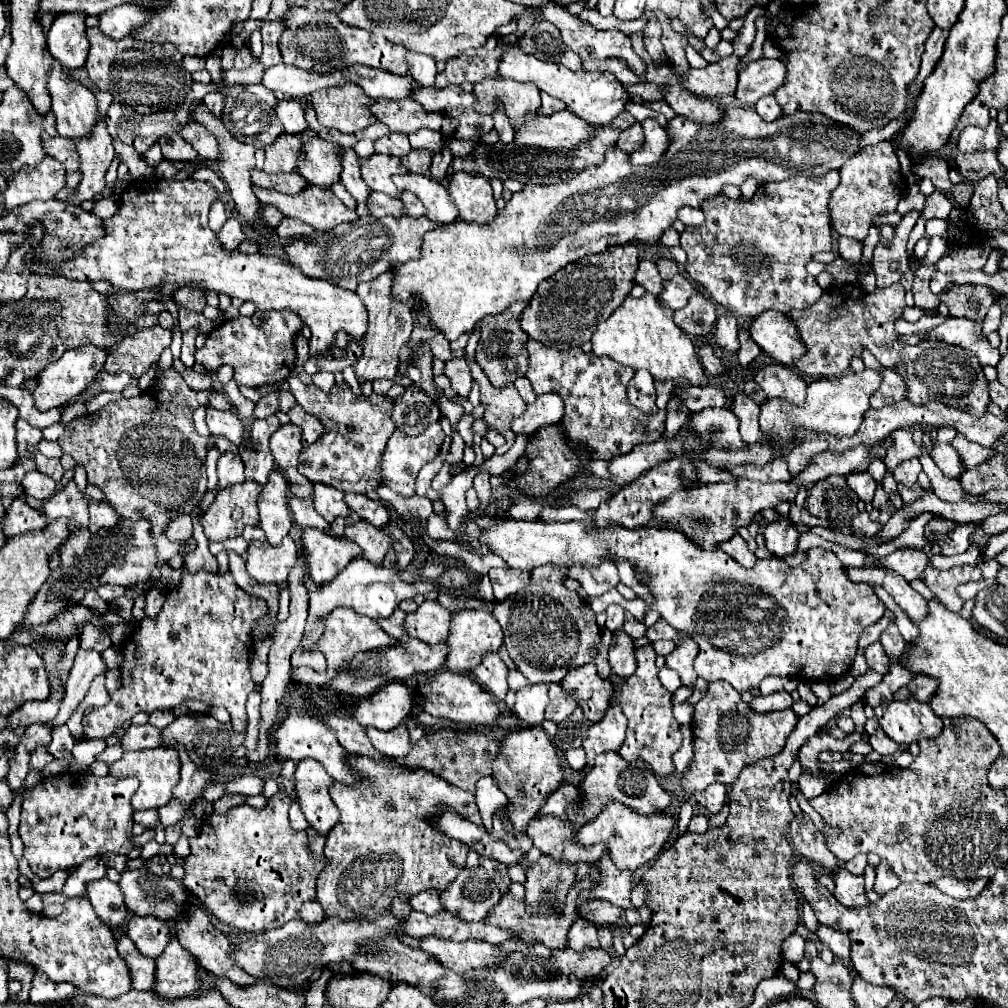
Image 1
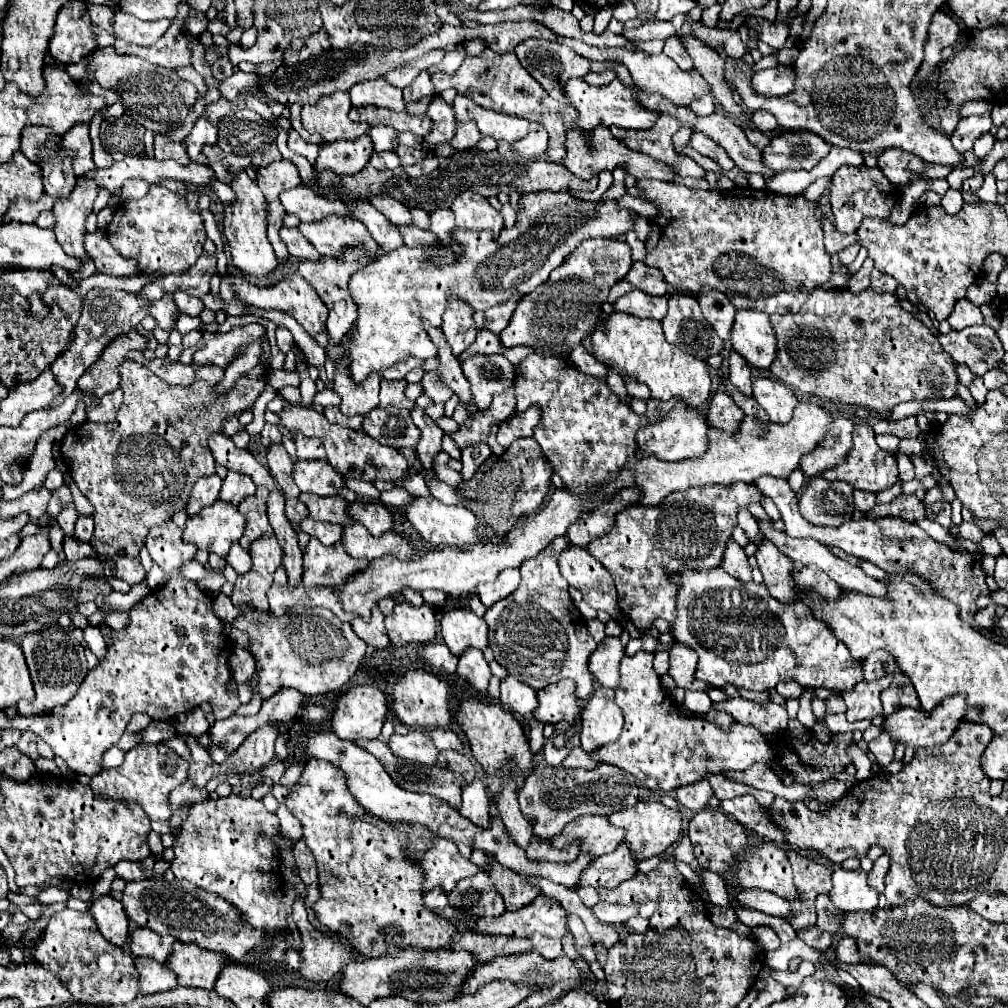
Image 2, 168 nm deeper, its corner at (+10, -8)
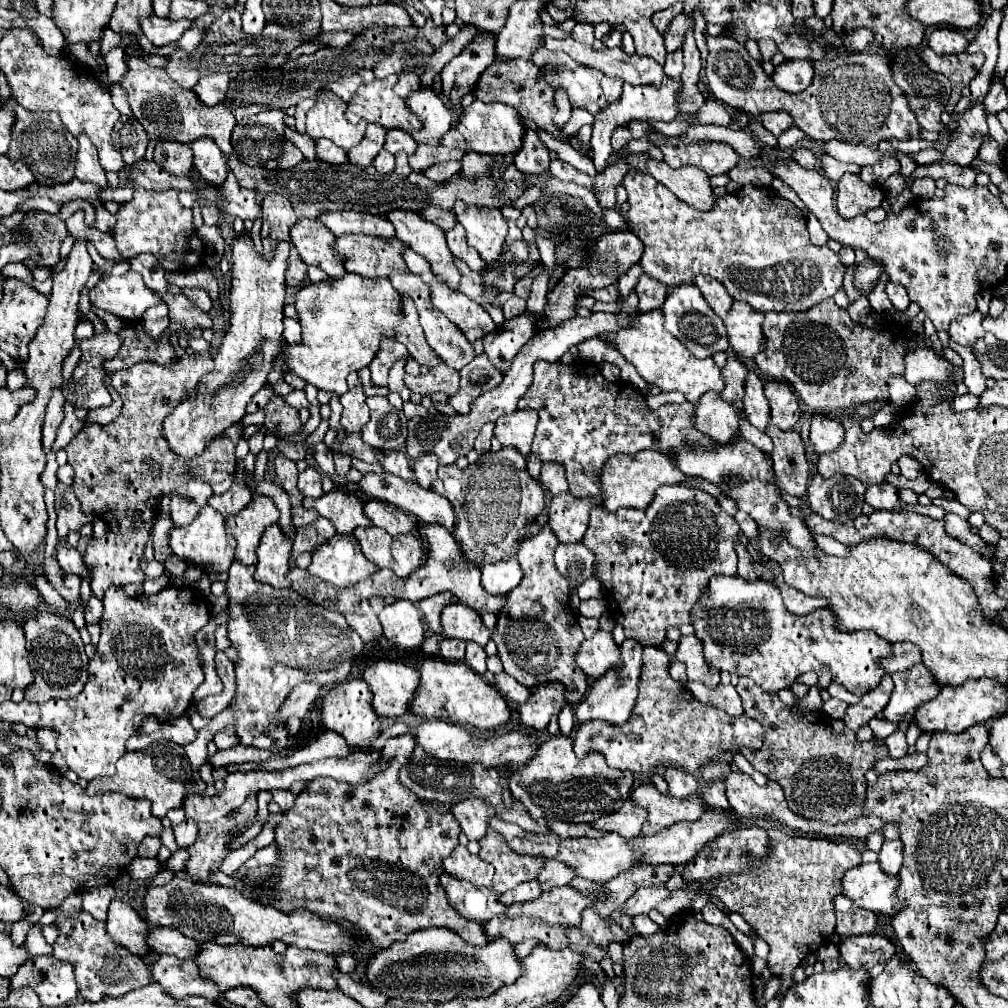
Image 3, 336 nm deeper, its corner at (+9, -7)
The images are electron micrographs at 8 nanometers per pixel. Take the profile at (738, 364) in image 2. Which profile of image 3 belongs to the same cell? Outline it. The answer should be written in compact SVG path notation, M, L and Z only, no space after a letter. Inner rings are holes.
M749 371L749 375L747 375L743 405L745 405L749 423L763 433L771 423L771 409L769 409L767 397L763 393L763 383L753 371Z

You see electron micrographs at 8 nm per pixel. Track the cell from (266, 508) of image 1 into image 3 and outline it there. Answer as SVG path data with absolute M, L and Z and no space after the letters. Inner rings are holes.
M259 495L253 499L239 515L233 515L231 519L225 521L227 533L235 537L237 547L235 547L235 559L245 563L245 565L255 565L257 563L257 547L261 541L261 535L267 525L279 521L279 509L275 507L271 497Z

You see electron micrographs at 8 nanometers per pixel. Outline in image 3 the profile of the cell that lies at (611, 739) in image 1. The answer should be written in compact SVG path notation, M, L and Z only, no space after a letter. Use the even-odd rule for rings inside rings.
M625 639L619 649L621 649L621 663L617 665L617 669L609 669L605 675L595 679L589 693L585 695L583 703L579 703L575 707L575 717L579 719L579 723L589 721L589 719L603 719L607 723L621 725L629 719L635 699L637 699L637 681L639 681L639 673L641 673L643 645L639 645L631 639Z

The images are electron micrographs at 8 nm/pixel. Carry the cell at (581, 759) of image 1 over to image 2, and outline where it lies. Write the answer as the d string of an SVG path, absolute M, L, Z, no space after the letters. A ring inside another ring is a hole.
M644 650L622 658L620 685L615 690L615 702L625 720L620 738L594 756L586 756L580 748L574 748L562 762L564 768L596 768L598 764L614 764L636 776L650 790L666 794L702 780L708 772L718 774L724 768L744 770L754 762L772 760L772 748L756 728L732 724L732 728L724 732L718 726L704 722L702 716L688 718L676 704L674 696L662 688L660 676L652 668L652 660L654 654Z

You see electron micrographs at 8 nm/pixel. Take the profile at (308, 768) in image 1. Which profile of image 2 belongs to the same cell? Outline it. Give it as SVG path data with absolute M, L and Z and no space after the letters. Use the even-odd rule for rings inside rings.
M314 758L304 764L300 780L286 798L286 806L302 822L302 838L318 864L320 900L314 904L314 912L326 928L346 938L358 952L368 958L394 956L400 952L400 948L416 948L418 952L426 952L446 948L446 944L450 944L454 928L450 928L448 920L438 918L434 912L424 908L420 888L422 870L416 868L416 864L410 864L406 858L406 854L424 852L430 846L434 840L430 832L422 832L422 828L402 828L398 824L388 824L386 830L380 830L366 822L366 810L360 804L354 804L354 798L346 792L346 780L342 780L342 772Z

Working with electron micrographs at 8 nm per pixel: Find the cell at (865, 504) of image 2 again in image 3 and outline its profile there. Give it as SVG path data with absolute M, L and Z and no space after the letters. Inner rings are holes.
M881 483L881 485L871 485L865 495L867 503L873 505L875 509L895 509L899 503L899 493L895 487Z

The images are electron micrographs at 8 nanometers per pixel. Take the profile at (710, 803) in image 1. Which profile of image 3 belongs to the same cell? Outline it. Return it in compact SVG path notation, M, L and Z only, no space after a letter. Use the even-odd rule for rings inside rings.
M665 767L663 777L669 785L669 793L675 797L687 797L687 795L695 795L699 791L699 781L695 779L695 775L687 773L679 767Z

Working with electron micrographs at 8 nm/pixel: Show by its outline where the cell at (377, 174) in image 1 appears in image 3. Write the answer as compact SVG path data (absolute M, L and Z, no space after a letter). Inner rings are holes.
M397 209L387 213L387 219L395 225L397 239L425 257L431 265L433 275L441 279L451 291L457 291L461 273L453 263L453 255L445 243L443 231L435 223L429 223L419 213L411 211Z

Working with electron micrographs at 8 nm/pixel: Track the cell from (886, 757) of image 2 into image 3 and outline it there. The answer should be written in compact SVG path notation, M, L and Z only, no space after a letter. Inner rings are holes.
M897 731L897 733L889 735L885 739L885 745L889 747L889 755L891 757L903 757L903 755L907 755L907 741L905 741L905 733L903 731Z

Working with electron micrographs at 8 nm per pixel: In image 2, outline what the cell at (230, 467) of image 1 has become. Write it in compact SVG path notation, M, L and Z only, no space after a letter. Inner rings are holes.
M218 474L198 478L196 484L194 484L194 488L192 488L190 500L188 500L188 504L186 504L188 516L198 514L198 512L200 512L202 508L206 508L206 506L212 506L212 504L218 500L220 488L222 488L222 478L220 478Z

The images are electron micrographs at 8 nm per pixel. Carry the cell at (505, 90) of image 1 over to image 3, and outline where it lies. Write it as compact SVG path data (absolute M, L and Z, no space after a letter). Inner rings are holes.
M475 99L459 117L455 129L467 139L471 149L481 155L507 155L515 153L521 147L521 133L523 133L521 119L513 107L507 107L503 103L483 103Z

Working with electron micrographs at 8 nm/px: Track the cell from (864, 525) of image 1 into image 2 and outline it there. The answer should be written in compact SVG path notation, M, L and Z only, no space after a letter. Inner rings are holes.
M762 476L760 480L754 482L754 486L770 496L774 500L774 504L778 506L782 520L784 520L784 532L788 536L796 536L796 538L816 538L824 544L830 546L838 546L842 548L846 554L854 554L862 560L868 560L876 566L880 566L882 570L890 572L890 574L908 574L914 572L918 578L926 580L930 584L930 588L934 588L936 594L948 598L950 602L960 606L960 618L964 622L972 622L974 612L978 610L978 606L974 604L976 596L980 594L990 594L990 588L986 586L984 578L984 570L980 566L984 556L994 556L998 558L1002 554L1002 548L998 544L998 540L992 534L986 534L986 538L982 540L982 554L960 554L960 552L952 552L950 548L946 548L944 544L938 544L936 540L932 540L924 530L920 530L914 522L902 522L900 518L874 518L874 520L850 520L838 528L826 528L826 526L814 526L810 524L806 518L802 518L802 514L798 512L798 498L796 494L790 490L788 482L782 478L774 478L774 476Z

